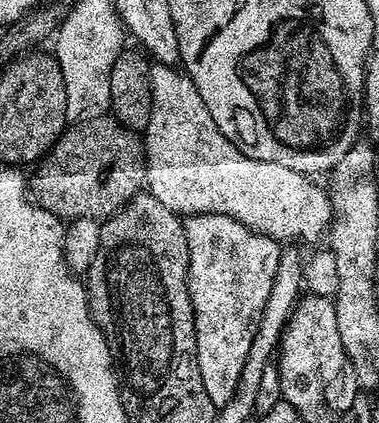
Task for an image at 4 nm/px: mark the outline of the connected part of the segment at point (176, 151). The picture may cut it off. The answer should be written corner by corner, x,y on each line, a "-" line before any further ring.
155,63
150,69
150,85
152,86
152,114
148,118
148,126
144,130
144,151
146,153
146,183
150,195
154,196
168,210
177,212
183,217
200,214
224,214
236,218
244,226
261,236
270,236
277,242
284,240
303,240
310,244
327,235
332,213
330,197
313,184
311,177
305,172
288,170
288,166
280,166
280,162
260,162
244,155
238,147
212,122
212,114
208,114
208,106
204,106
204,98
196,90
196,86
177,67

